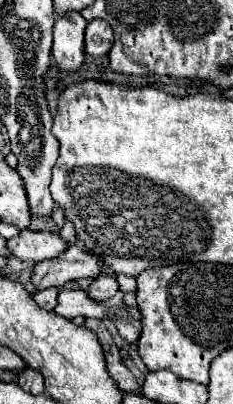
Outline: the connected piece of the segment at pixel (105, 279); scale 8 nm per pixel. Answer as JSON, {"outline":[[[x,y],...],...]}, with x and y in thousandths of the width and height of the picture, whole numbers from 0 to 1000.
{"outline":[[[446,673],[386,703],[386,738],[403,738],[403,743],[472,743],[481,733],[498,733],[506,718],[515,718],[515,708],[506,708],[498,683]]]}

